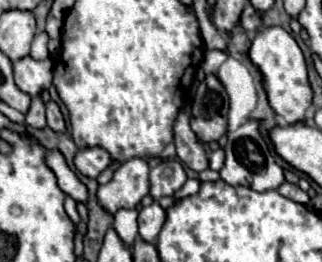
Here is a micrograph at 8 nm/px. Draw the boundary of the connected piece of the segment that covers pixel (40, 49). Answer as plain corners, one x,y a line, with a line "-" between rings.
42,32
42,34
38,34
38,36
34,38
30,56
36,58
36,60
46,60
46,58
48,58
48,34
46,34
46,32

